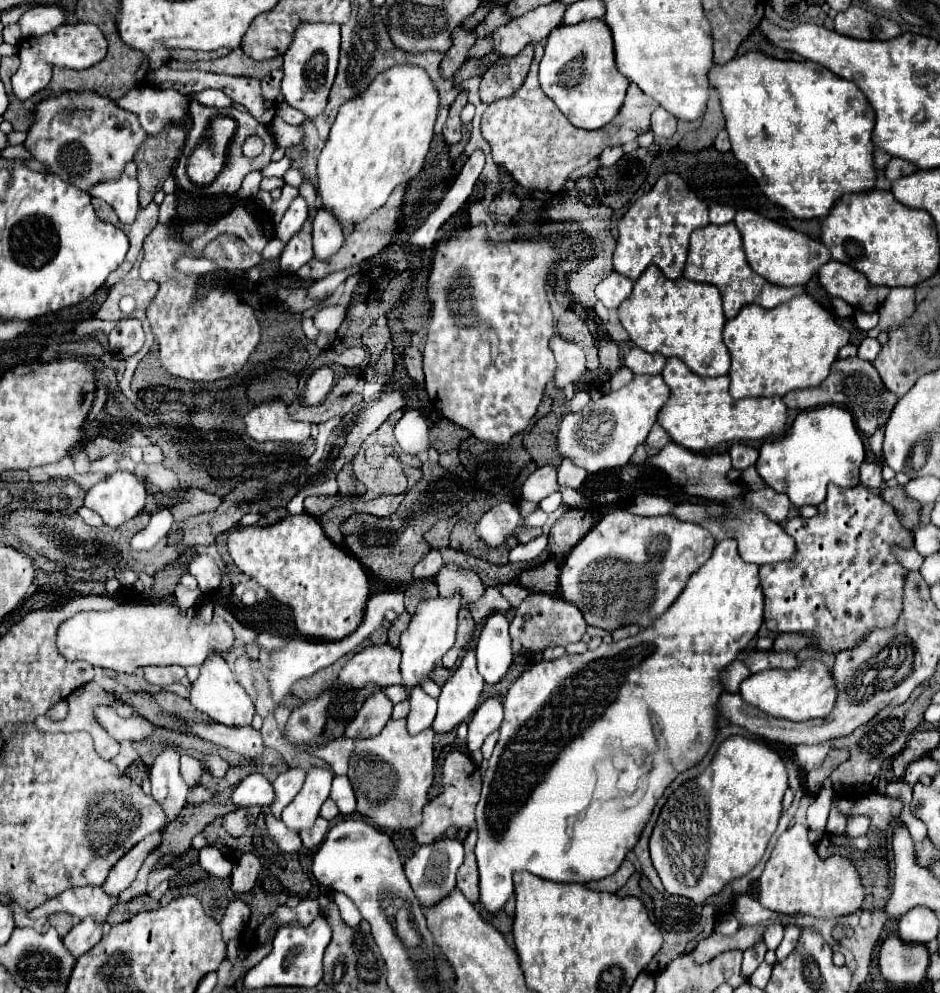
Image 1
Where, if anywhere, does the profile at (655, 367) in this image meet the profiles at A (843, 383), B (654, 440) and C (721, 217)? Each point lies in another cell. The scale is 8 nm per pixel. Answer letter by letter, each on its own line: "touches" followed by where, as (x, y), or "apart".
A: apart
B: apart
C: apart

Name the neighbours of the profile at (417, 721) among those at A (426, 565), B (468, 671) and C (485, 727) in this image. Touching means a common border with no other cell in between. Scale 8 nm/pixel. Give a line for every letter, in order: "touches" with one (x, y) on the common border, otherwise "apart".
A: apart
B: touches (435, 712)
C: apart

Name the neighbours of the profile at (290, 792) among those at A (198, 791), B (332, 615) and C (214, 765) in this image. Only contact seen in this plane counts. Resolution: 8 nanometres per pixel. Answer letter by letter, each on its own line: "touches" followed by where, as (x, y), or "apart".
A: apart
B: apart
C: apart

